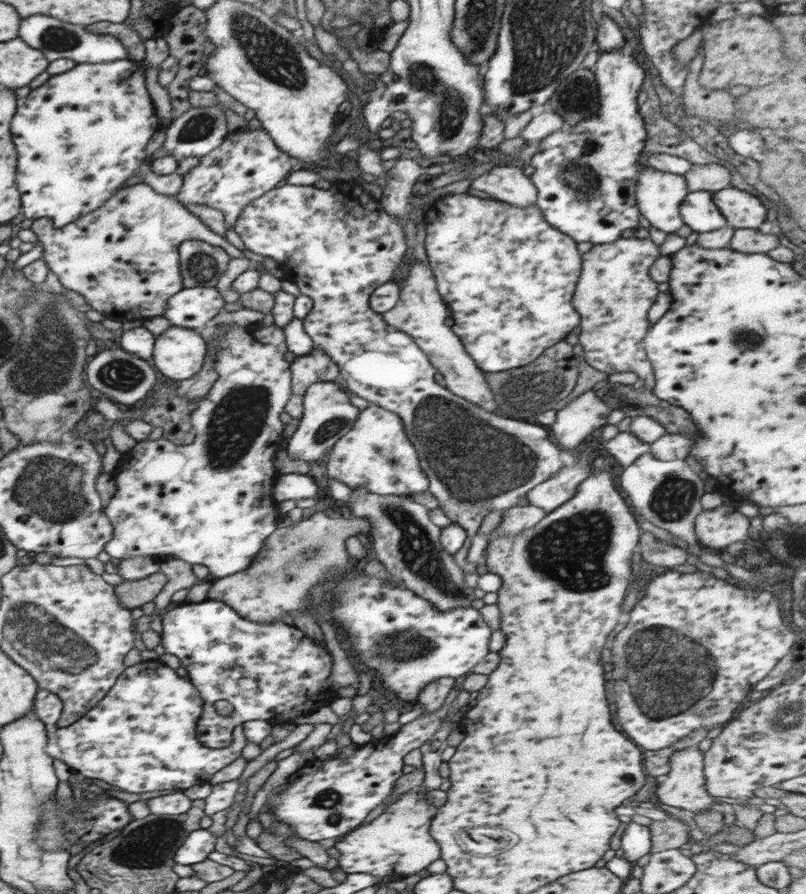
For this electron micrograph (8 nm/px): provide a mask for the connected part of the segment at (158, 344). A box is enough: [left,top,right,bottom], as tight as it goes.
[153,325,208,382]

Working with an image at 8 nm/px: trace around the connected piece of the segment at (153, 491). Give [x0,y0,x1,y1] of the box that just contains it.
[103,323,292,579]

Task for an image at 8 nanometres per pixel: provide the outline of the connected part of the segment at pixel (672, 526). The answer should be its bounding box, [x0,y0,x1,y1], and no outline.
[619,452,705,542]

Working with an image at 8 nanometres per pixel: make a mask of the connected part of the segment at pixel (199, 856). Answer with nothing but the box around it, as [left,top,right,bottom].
[175,829,217,865]

